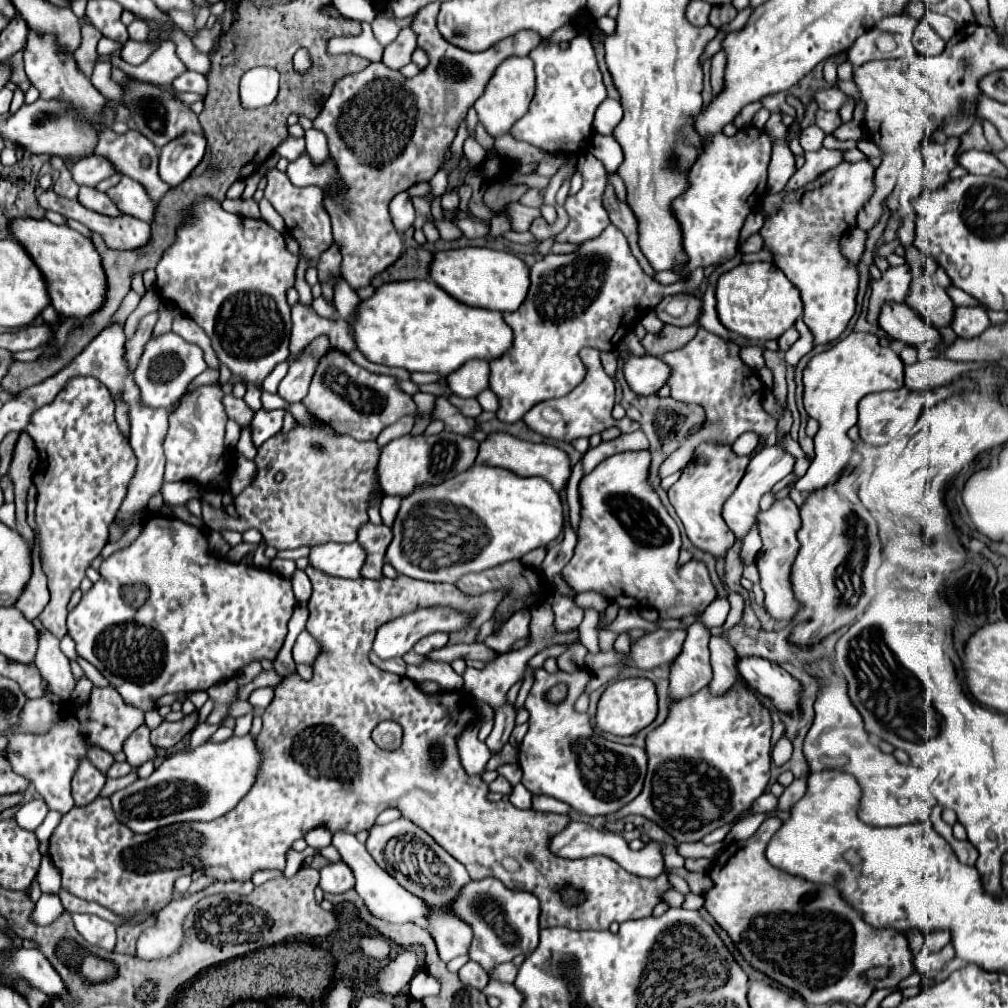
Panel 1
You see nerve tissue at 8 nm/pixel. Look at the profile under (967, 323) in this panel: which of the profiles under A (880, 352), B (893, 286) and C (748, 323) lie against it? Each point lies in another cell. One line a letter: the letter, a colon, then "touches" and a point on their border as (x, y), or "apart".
A: apart
B: apart
C: apart

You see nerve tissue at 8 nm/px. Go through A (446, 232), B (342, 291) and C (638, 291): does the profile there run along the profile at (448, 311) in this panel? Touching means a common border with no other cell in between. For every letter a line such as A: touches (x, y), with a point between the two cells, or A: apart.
A: apart
B: touches (354, 310)
C: touches (512, 337)

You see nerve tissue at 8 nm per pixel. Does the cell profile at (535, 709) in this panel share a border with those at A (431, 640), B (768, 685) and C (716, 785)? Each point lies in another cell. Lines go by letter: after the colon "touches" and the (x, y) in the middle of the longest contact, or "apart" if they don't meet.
A: apart
B: apart
C: touches (642, 785)

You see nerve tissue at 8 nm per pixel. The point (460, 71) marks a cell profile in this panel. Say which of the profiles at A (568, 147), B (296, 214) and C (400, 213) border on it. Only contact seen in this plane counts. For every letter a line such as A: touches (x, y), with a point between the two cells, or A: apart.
A: touches (535, 46)
B: touches (328, 216)
C: touches (390, 215)

